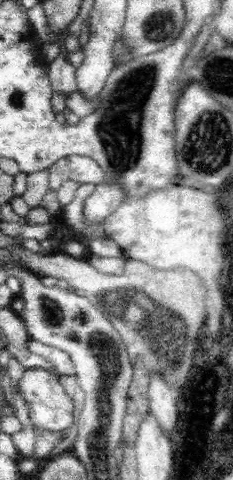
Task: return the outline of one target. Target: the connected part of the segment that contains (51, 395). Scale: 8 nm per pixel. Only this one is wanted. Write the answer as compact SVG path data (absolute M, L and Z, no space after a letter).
M42 368L24 371L20 394L28 406L28 415L38 430L65 431L73 421L74 404L58 382L59 374Z

